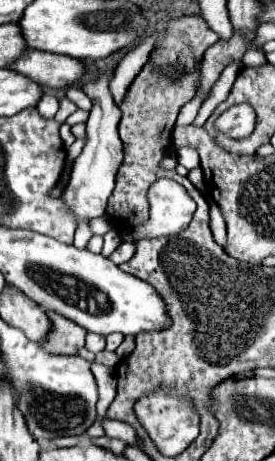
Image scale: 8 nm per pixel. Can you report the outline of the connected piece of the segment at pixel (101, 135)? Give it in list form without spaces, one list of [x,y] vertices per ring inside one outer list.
[[[100,74],[94,82],[84,84],[84,92],[92,98],[94,108],[90,110],[90,118],[86,122],[86,136],[88,142],[80,156],[74,160],[72,174],[70,174],[70,184],[62,192],[64,202],[74,210],[76,220],[82,218],[92,218],[92,216],[102,216],[106,212],[106,202],[114,190],[114,180],[118,166],[122,162],[122,142],[118,136],[118,122],[120,122],[120,110],[114,104],[108,84],[112,76]]]

